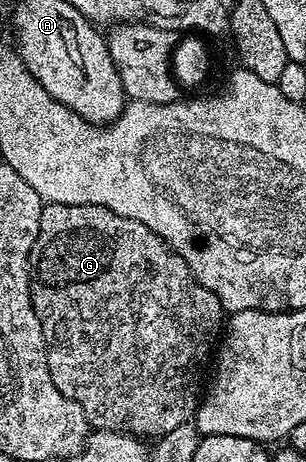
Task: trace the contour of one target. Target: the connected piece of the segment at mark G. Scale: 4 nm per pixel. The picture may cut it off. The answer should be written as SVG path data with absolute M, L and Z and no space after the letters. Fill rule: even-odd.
M44 203L43 209L41 210L41 226L37 234L37 242L33 242L33 250L31 251L31 301L33 302L33 310L41 322L41 334L45 334L47 361L49 362L49 374L53 378L53 386L57 386L57 390L61 390L61 394L65 398L69 398L83 407L85 410L85 418L92 429L100 432L127 432L130 436L137 436L140 438L148 438L147 436L151 436L150 438L158 438L165 434L169 434L169 430L177 430L177 426L188 423L188 421L194 417L196 410L199 409L201 397L205 392L205 376L203 380L203 371L206 370L207 363L209 363L210 360L212 363L213 349L220 339L221 329L225 324L225 313L221 306L221 302L217 298L217 294L213 294L213 290L209 290L205 287L204 284L195 277L193 270L189 270L185 258L178 256L160 236L153 234L153 230L149 230L149 226L145 226L133 218L125 218L121 214L113 214L113 210L109 210L105 206L97 206L96 204Z

